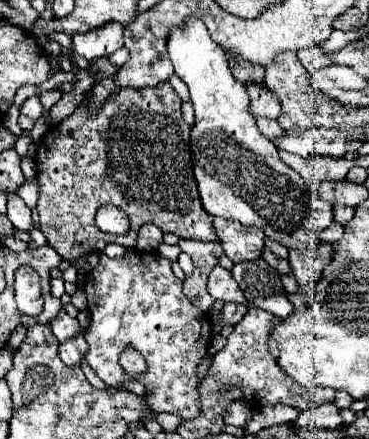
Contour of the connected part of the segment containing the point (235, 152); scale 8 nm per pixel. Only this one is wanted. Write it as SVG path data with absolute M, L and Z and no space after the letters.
M186 19L184 27L176 27L168 37L168 55L176 75L190 87L194 103L196 123L190 149L202 207L214 217L260 227L268 239L288 249L306 251L318 245L318 231L334 221L332 203L314 195L304 209L304 195L310 193L310 187L280 161L274 143L258 131L256 119L248 111L246 87L234 79L222 47L210 39L206 25L200 19Z

